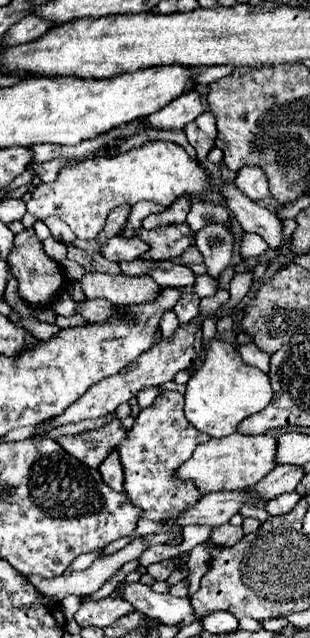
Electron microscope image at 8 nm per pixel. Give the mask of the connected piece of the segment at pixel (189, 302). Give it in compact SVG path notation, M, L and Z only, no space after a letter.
M187 294L187 296L181 296L177 306L175 306L175 314L179 318L179 324L189 324L195 316L197 316L197 308L199 308L199 298L193 296L193 294Z

